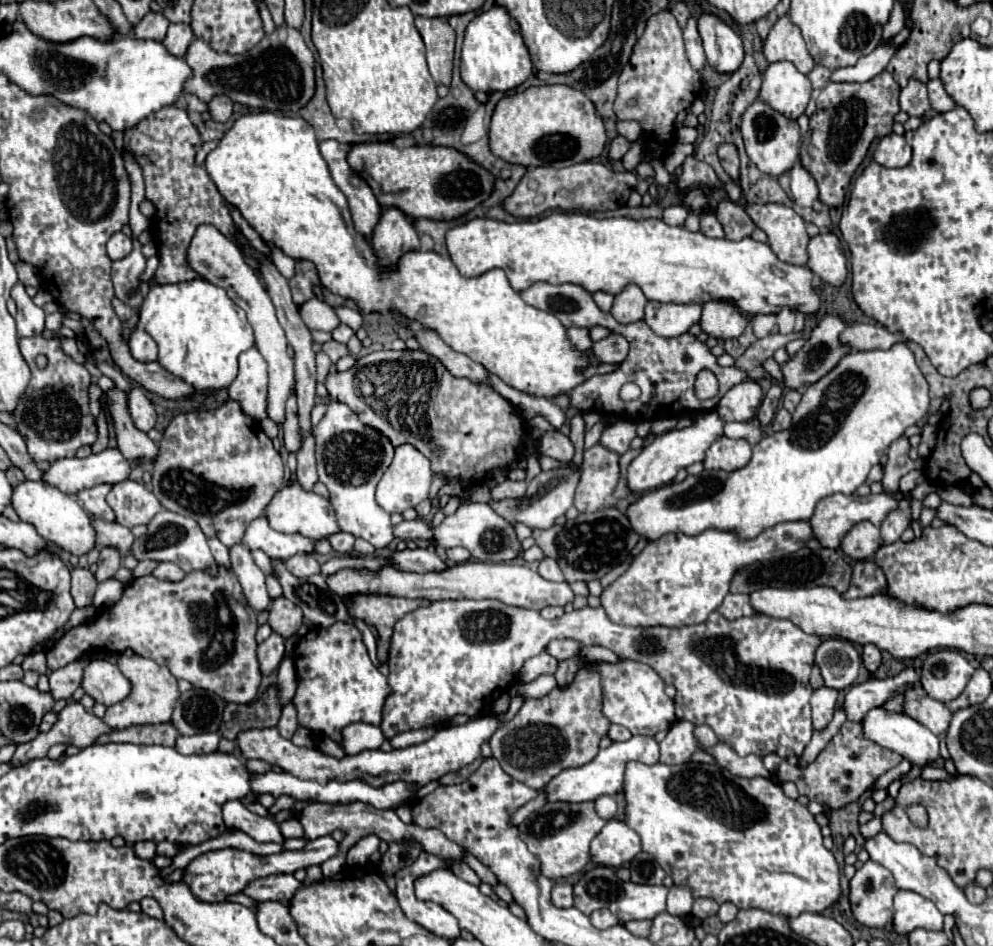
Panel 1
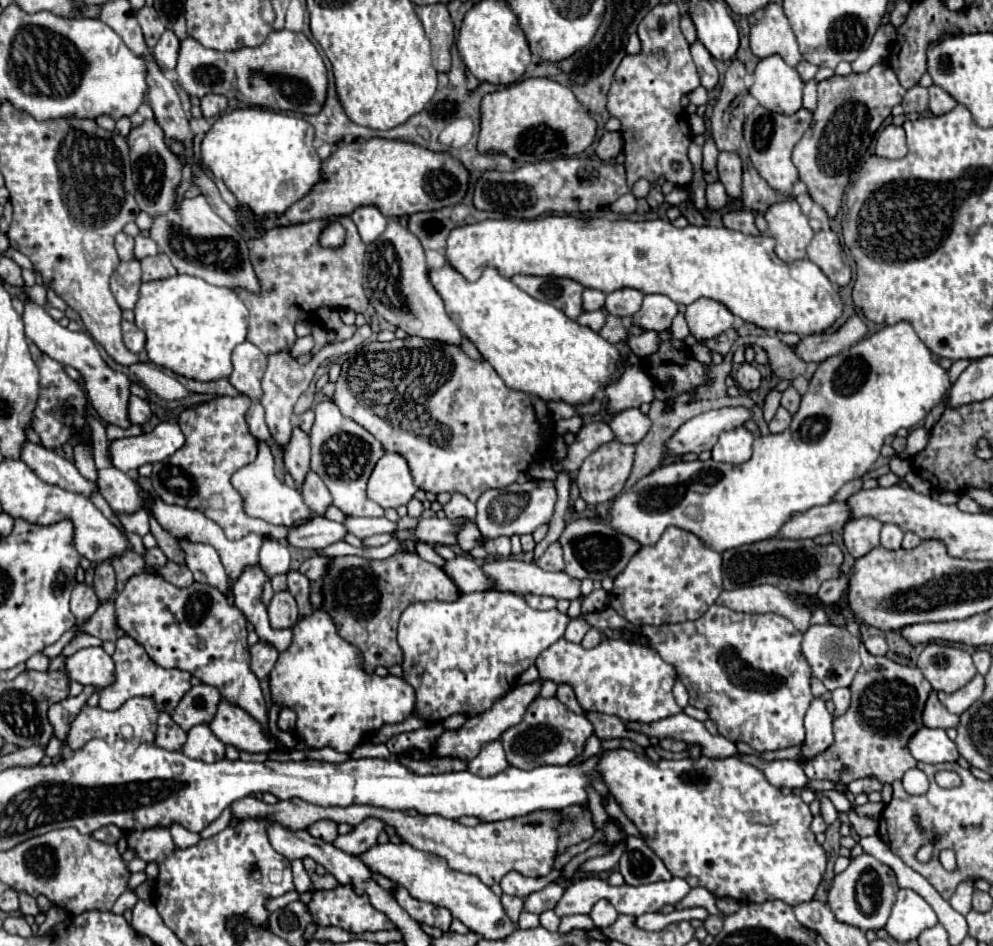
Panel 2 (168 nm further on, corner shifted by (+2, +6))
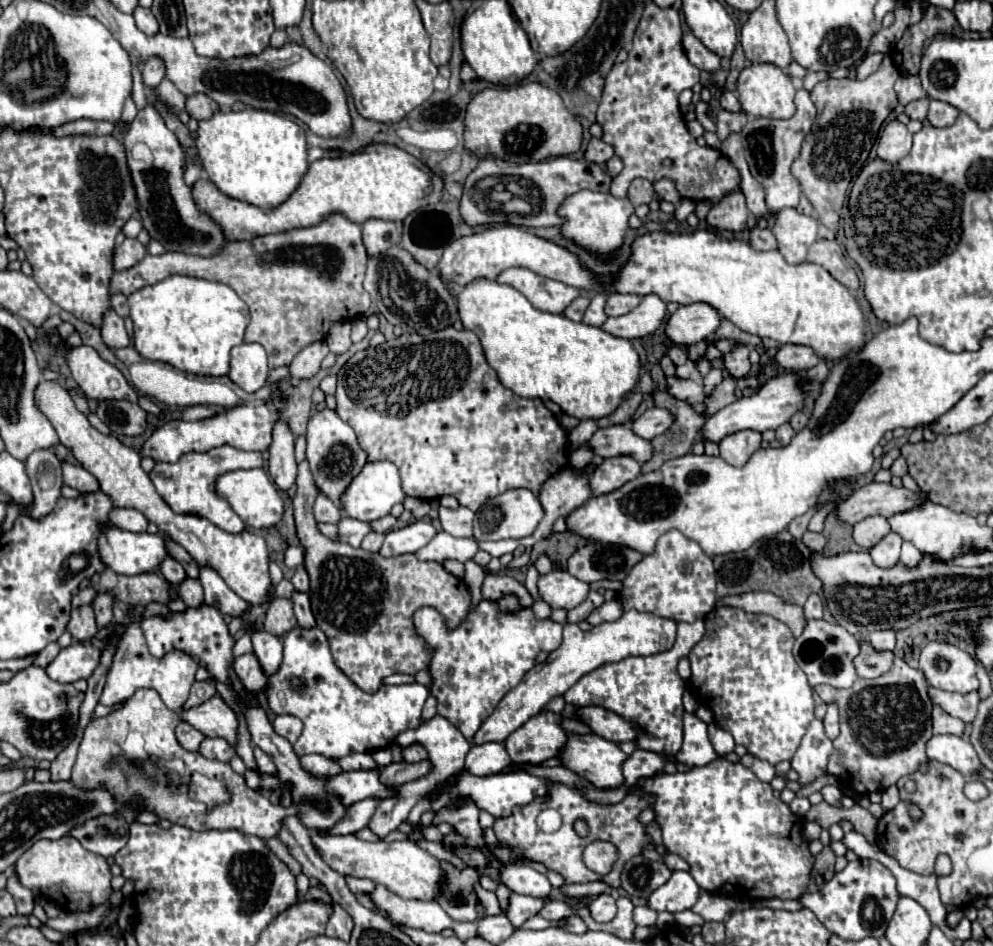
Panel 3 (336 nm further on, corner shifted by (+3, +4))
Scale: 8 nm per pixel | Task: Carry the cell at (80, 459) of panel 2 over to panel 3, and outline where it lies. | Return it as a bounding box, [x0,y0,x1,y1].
[110,508,148,532]

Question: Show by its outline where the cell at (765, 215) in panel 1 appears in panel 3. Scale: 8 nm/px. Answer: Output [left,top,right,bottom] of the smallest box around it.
[772,208,818,264]

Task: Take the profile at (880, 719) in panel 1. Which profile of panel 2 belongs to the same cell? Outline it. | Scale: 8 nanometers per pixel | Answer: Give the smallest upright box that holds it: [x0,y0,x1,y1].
[909,728,959,764]

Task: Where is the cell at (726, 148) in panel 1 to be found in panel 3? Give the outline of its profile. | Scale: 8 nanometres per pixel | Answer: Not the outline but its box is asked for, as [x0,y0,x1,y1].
[706,190,748,230]

